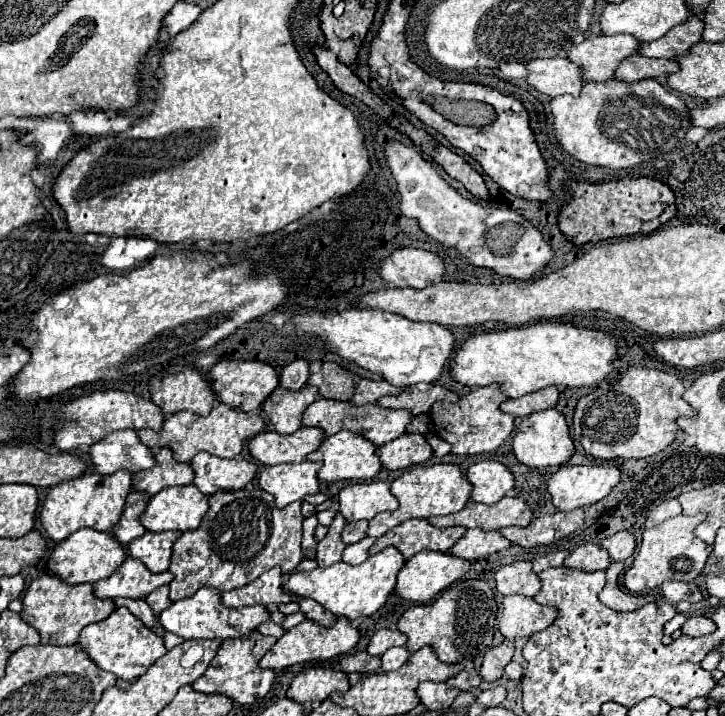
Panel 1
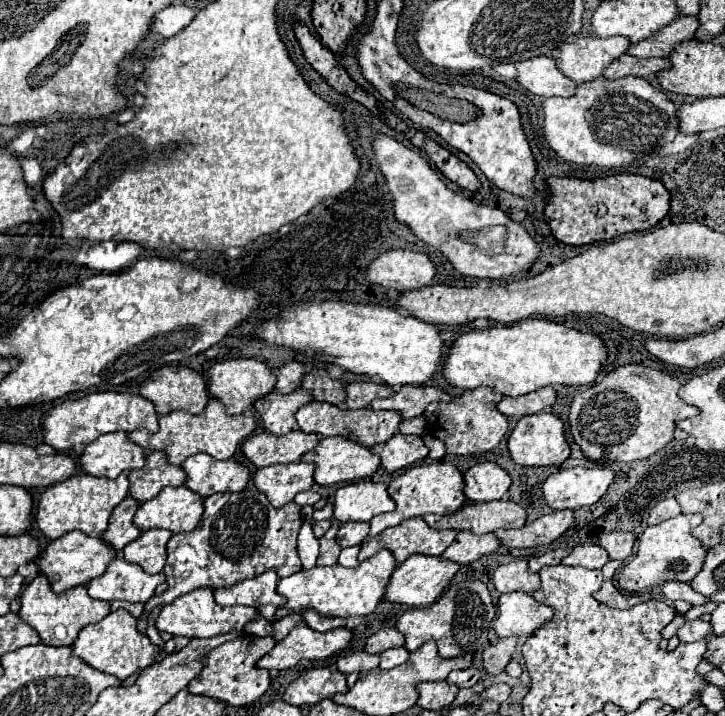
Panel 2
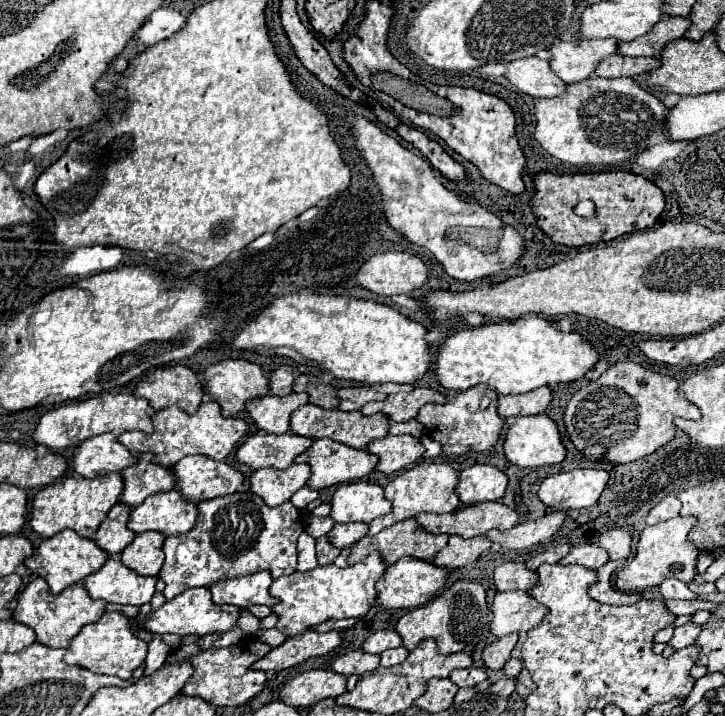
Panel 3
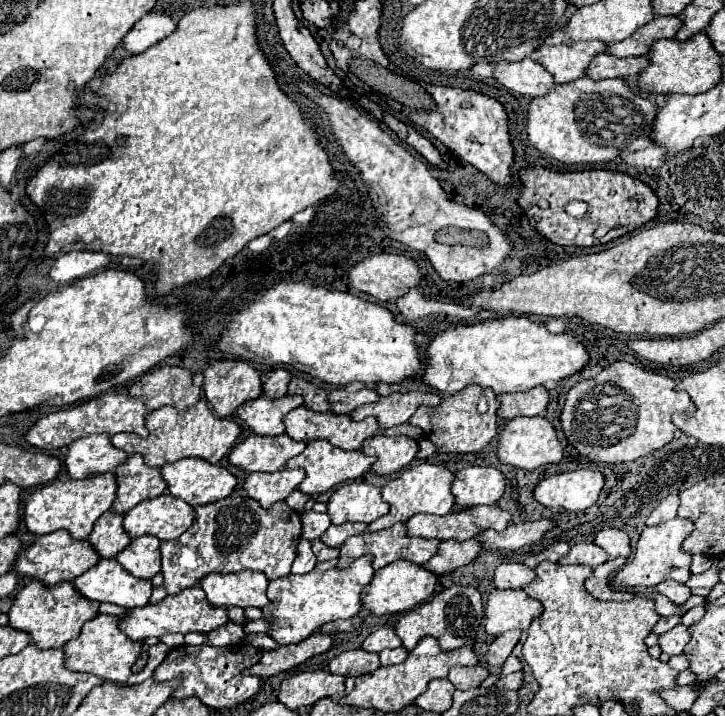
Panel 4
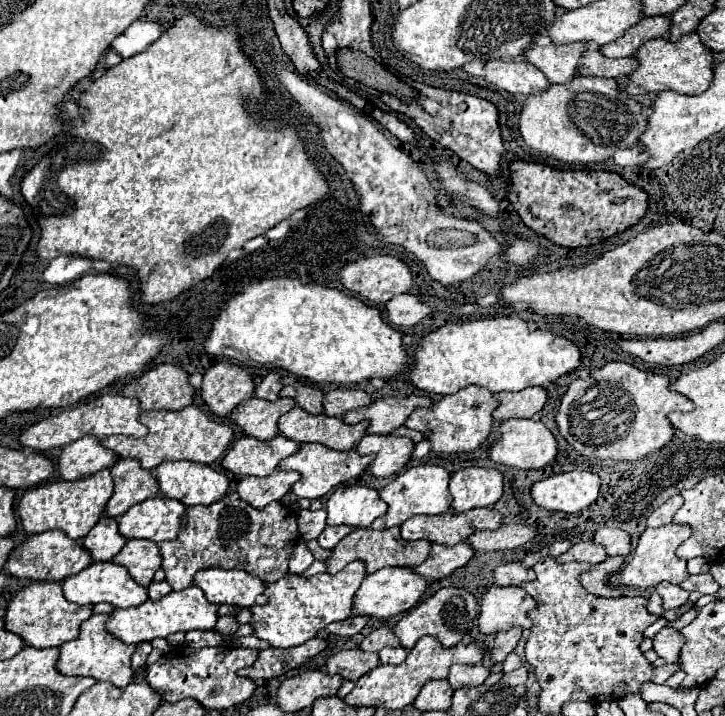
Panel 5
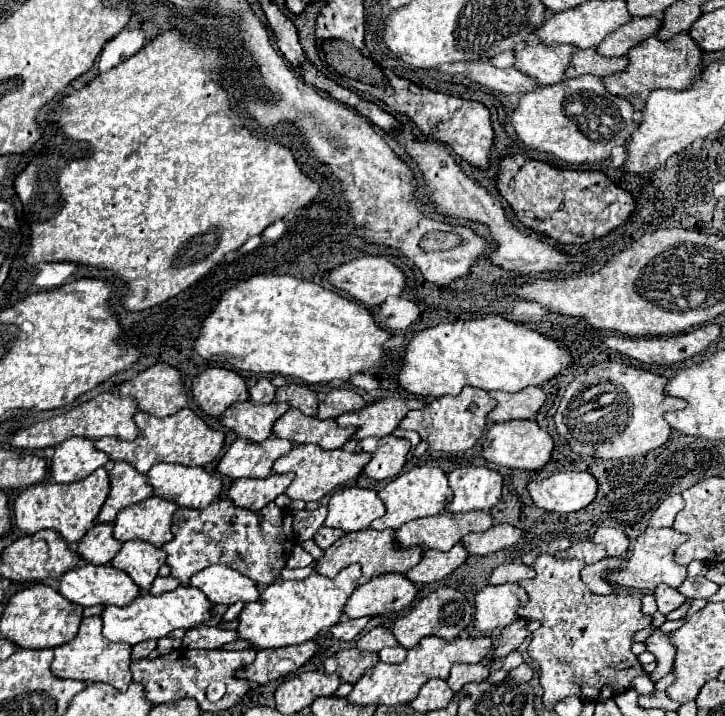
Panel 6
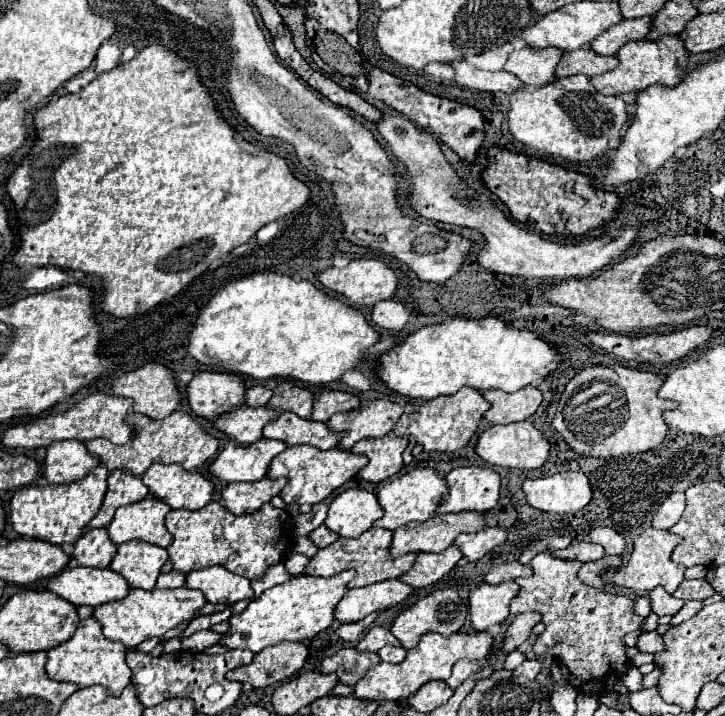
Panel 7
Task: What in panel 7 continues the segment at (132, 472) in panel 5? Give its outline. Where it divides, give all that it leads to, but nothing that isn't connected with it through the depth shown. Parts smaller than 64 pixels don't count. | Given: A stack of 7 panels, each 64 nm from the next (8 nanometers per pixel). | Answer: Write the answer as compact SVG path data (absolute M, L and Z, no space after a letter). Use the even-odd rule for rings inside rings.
M110 472L108 476L108 490L106 490L106 498L104 504L100 508L100 512L90 520L88 528L100 528L100 526L108 526L114 518L114 512L120 506L126 504L134 504L144 500L148 494L148 488L144 486L144 482L136 476L128 476L128 472Z

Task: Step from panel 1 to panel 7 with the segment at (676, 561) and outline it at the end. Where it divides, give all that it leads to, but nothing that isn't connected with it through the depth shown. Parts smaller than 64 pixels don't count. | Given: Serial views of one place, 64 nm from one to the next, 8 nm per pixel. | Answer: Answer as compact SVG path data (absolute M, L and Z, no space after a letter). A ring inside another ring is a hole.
M648 528L646 532L642 532L636 542L634 542L634 550L630 554L630 560L626 566L622 568L614 568L608 572L608 580L618 584L618 586L624 586L624 588L630 588L630 590L642 590L642 592L650 592L652 588L656 586L662 586L668 594L672 594L680 582L684 580L684 568L680 564L674 564L670 560L670 554L672 550L676 548L676 544L680 542L682 538L676 536L676 534L670 534L668 530L656 530L656 528Z

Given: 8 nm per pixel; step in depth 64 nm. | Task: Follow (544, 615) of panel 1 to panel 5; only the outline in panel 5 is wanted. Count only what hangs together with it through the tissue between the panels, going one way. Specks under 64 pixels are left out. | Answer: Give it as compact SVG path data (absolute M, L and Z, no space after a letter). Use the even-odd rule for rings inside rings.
M492 586L482 596L478 606L478 628L482 634L498 634L514 626L526 630L532 628L532 620L526 612L536 608L536 602L520 586Z

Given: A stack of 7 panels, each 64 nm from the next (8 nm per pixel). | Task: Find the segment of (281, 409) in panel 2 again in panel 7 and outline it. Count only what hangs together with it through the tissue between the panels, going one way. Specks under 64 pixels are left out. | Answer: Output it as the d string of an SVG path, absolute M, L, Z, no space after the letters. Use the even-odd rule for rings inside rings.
M240 406L232 412L222 414L214 422L214 428L224 432L226 436L230 436L232 440L236 440L240 444L252 444L262 438L262 428L276 418L278 418L276 410L270 410L264 406L262 408Z

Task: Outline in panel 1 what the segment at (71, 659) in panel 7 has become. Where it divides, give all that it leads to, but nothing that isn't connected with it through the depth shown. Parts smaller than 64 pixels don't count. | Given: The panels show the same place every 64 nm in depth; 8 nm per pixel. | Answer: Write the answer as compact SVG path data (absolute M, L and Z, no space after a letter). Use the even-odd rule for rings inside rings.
M116 608L106 620L86 626L80 634L78 646L90 656L90 660L96 666L116 674L122 680L138 678L148 670L148 666L152 666L158 658L166 654L164 640L158 634L154 634L150 628L146 628L142 620L130 614L128 608Z

